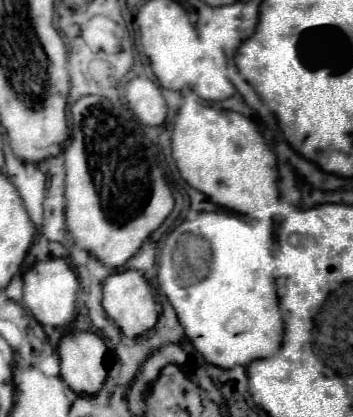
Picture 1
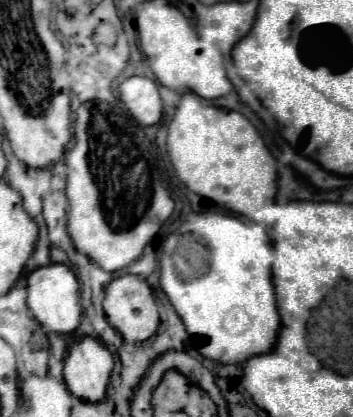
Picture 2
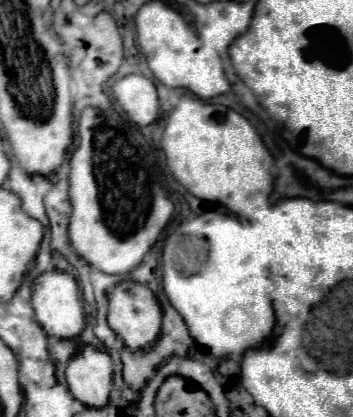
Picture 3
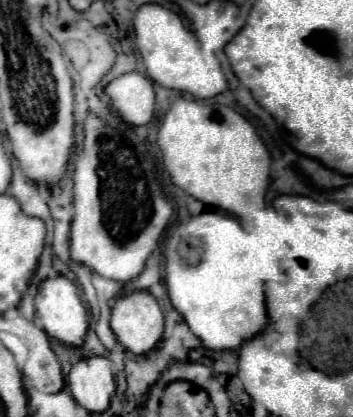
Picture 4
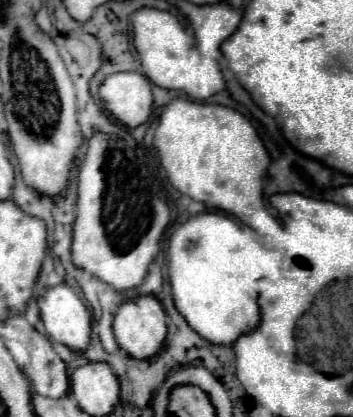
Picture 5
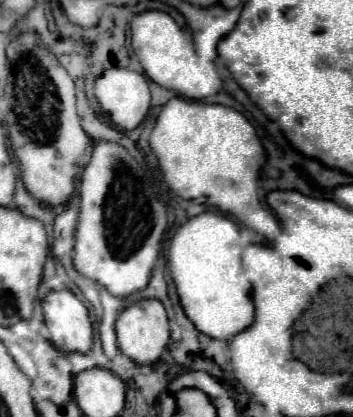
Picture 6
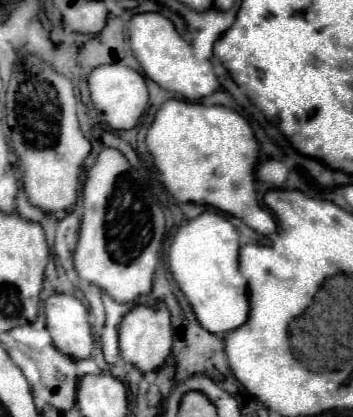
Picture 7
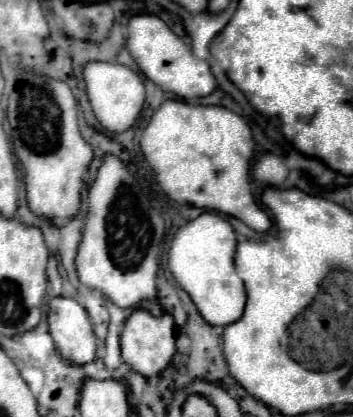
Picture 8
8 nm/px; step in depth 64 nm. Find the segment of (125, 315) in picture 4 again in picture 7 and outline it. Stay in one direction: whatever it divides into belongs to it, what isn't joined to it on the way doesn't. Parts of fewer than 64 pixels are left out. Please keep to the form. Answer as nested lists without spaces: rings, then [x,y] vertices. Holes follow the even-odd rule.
[[[156,302],[156,306],[134,306],[120,322],[118,340],[120,340],[120,354],[126,362],[134,364],[138,370],[154,370],[158,368],[172,350],[172,326],[170,326],[170,312],[164,302]]]

